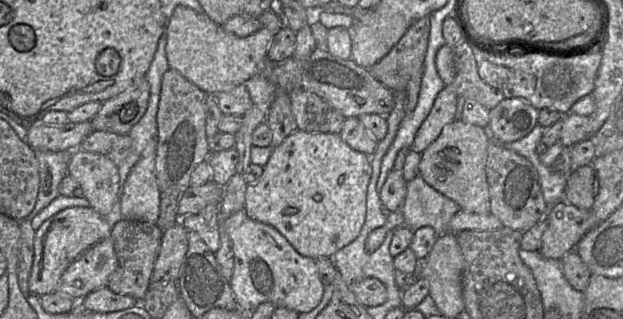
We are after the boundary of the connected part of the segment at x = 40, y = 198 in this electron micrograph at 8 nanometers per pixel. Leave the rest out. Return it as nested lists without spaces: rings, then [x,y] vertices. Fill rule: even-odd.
[[[34,150],[39,164],[39,190],[36,203],[26,217],[27,220],[31,221],[34,216],[60,195],[59,185],[62,179],[68,175],[72,152],[68,150],[57,152]]]

